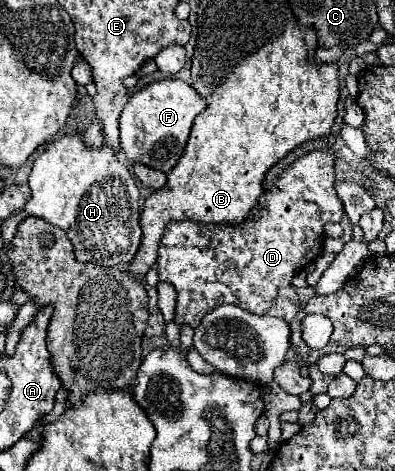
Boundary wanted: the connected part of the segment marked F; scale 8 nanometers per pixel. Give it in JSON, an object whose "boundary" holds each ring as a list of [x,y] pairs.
{"boundary":[[[160,80],[128,98],[120,114],[120,146],[128,160],[168,174],[184,154],[194,118],[206,110],[206,100],[182,80]]]}

